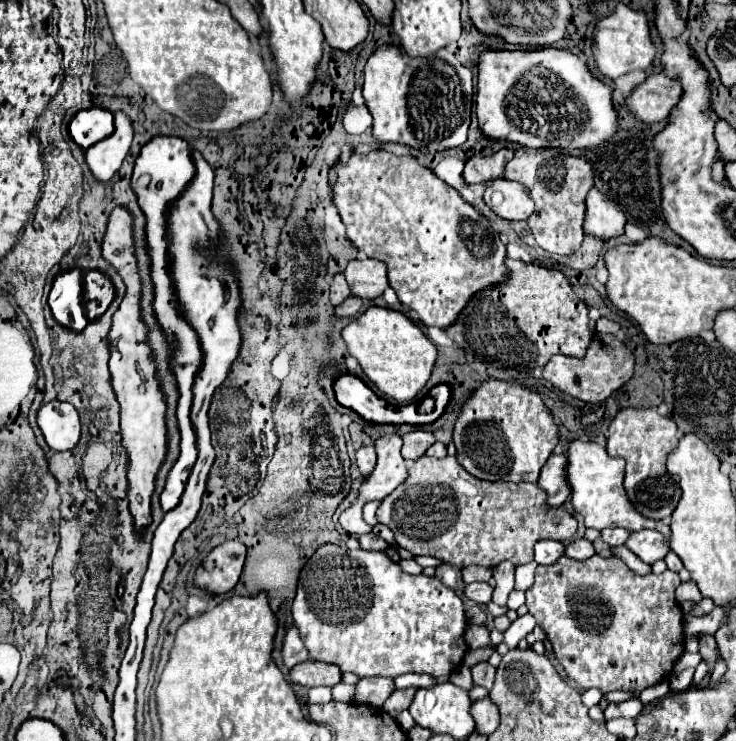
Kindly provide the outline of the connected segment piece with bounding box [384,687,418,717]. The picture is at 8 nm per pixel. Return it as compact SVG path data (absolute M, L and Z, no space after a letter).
M418 687L396 689L396 691L386 699L384 709L386 709L392 717L398 717L398 715L400 715L400 711L404 711L404 709L408 709L408 707L410 707L410 703L412 703L412 699L414 699L416 691L418 691Z

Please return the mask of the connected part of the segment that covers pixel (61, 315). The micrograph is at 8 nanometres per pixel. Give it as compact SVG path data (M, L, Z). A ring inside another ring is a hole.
M68 269L56 275L48 303L62 327L82 331L88 325L82 307L82 269Z

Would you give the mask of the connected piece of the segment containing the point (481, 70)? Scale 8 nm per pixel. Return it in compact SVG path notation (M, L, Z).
M540 49L536 53L484 51L478 63L476 115L486 137L514 141L530 149L562 147L564 137L568 137L568 149L602 147L618 131L618 113L612 103L610 85L594 77L582 59L564 49Z

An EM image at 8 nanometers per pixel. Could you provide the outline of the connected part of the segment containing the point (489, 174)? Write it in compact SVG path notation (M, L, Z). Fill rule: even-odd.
M504 147L492 157L468 159L468 163L464 167L464 181L466 183L488 183L488 181L502 177L502 171L504 171L508 159L512 159L512 155L514 155L514 151Z

